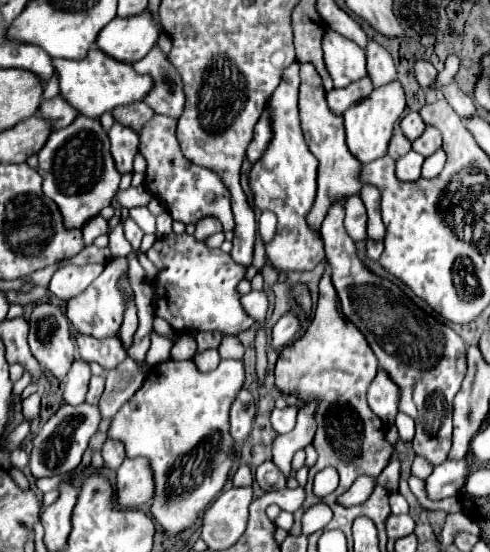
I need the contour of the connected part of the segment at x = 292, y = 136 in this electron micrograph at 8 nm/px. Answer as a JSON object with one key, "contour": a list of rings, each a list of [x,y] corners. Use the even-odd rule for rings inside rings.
{"contour":[[[295,61],[291,67],[287,67],[287,71],[283,71],[281,83],[267,103],[273,137],[263,157],[251,167],[249,173],[249,187],[253,191],[255,207],[269,209],[277,215],[277,235],[269,245],[266,245],[266,254],[271,259],[273,267],[279,271],[311,271],[325,259],[323,241],[317,239],[317,233],[311,231],[309,225],[305,223],[305,215],[309,213],[315,201],[319,165],[317,159],[307,149],[299,125],[300,83],[299,63]]]}

